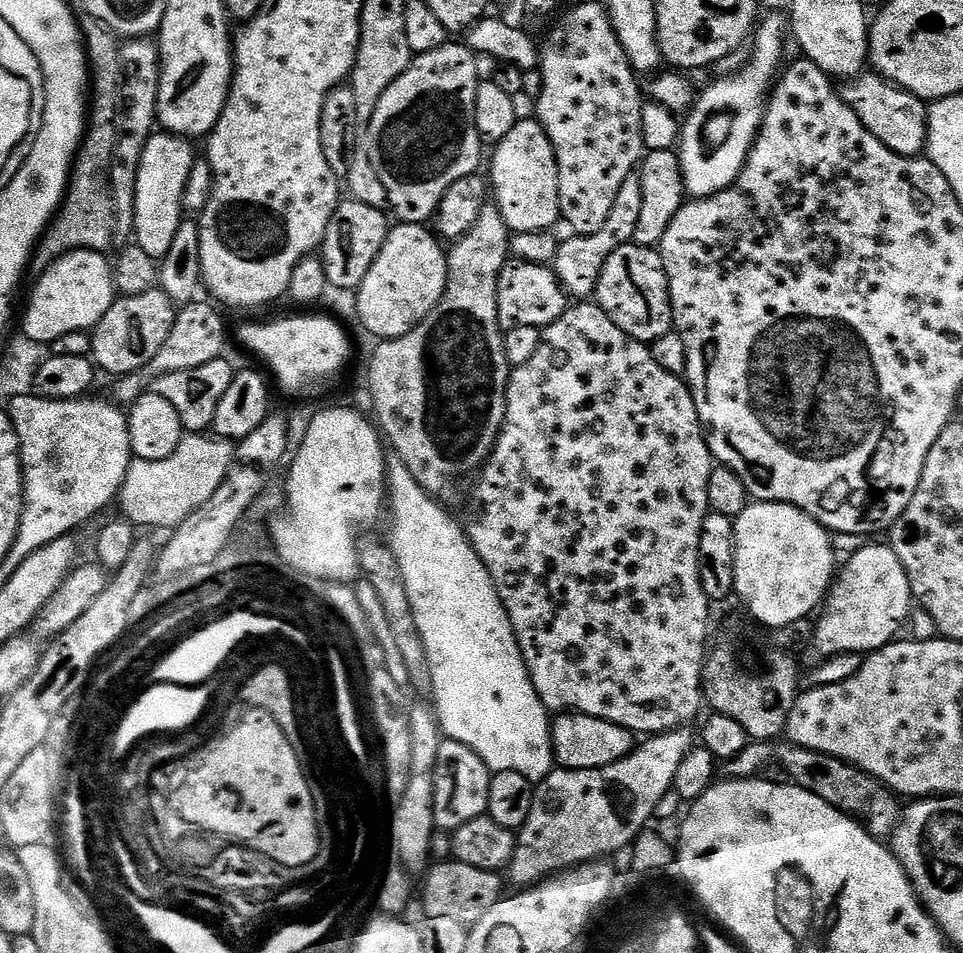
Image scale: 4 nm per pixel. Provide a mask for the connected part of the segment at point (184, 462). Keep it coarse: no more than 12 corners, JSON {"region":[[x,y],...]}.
{"region":[[184,435],[133,459],[118,497],[140,530],[174,530],[227,479],[233,445]]}

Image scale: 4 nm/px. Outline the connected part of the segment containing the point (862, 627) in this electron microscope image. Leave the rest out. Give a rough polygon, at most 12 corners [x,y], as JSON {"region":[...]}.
{"region":[[887,543],[843,561],[815,621],[824,656],[901,635],[912,587]]}

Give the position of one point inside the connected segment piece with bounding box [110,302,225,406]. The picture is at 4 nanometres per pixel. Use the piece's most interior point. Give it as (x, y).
(197, 336)

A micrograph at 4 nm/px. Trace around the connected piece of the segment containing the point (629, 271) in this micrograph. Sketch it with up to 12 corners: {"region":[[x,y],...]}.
{"region":[[623,244],[602,268],[595,303],[630,338],[673,331],[655,247]]}

